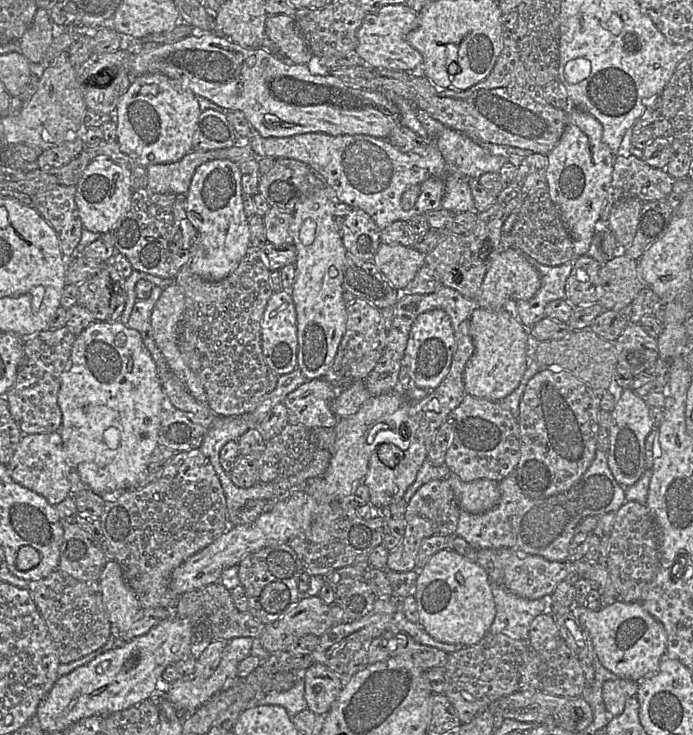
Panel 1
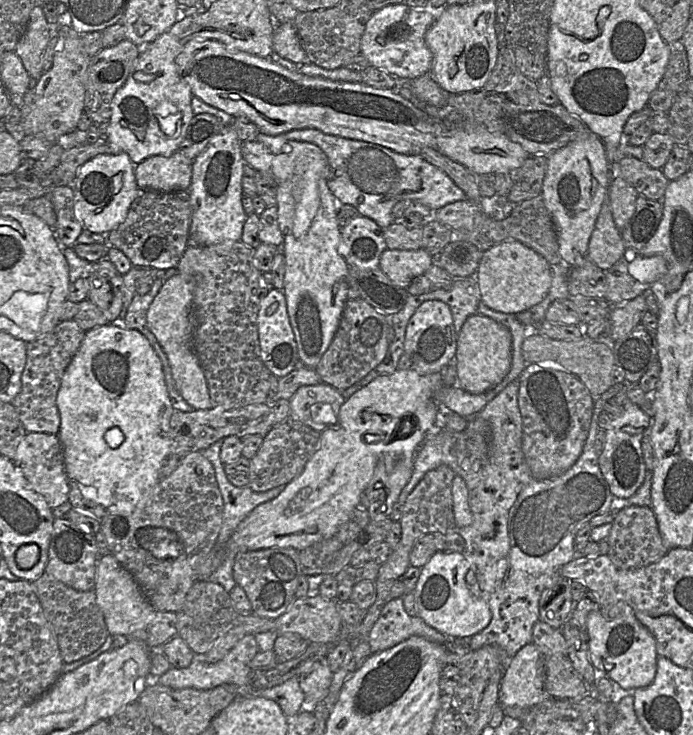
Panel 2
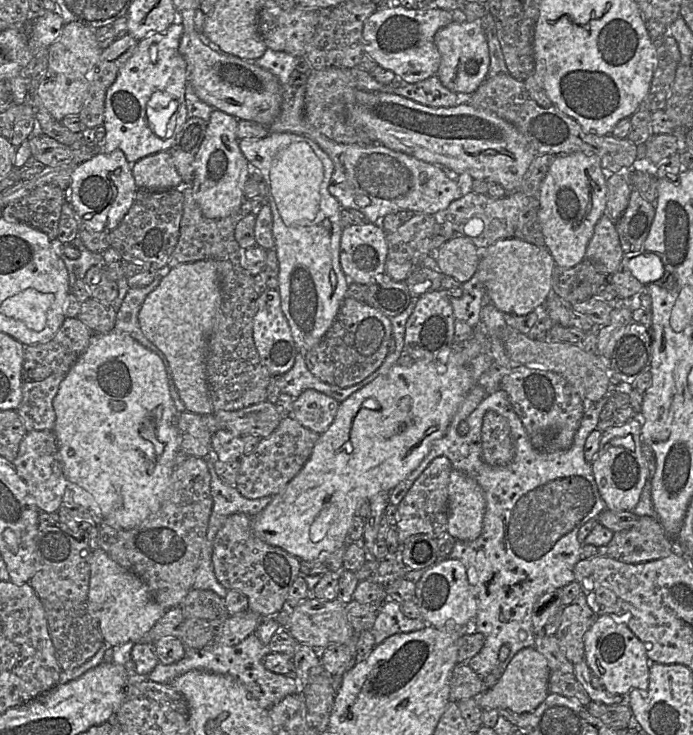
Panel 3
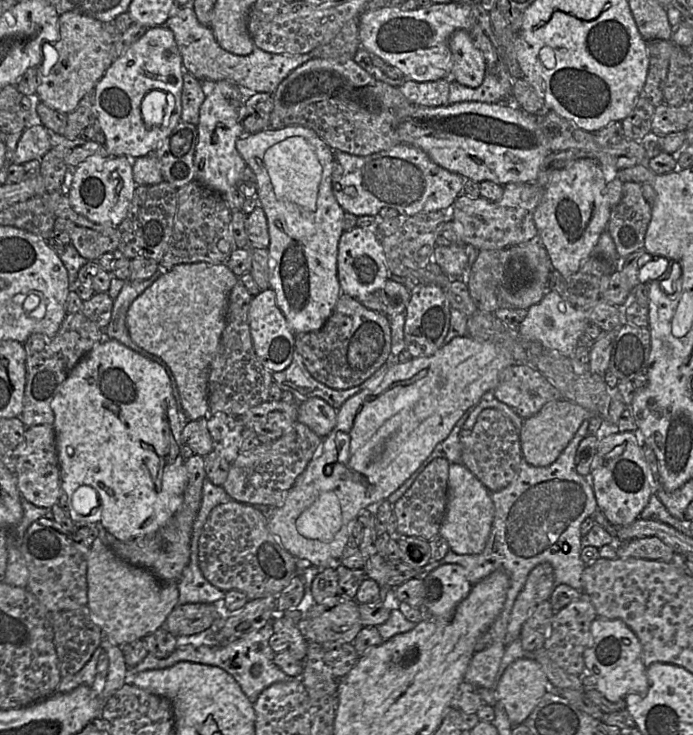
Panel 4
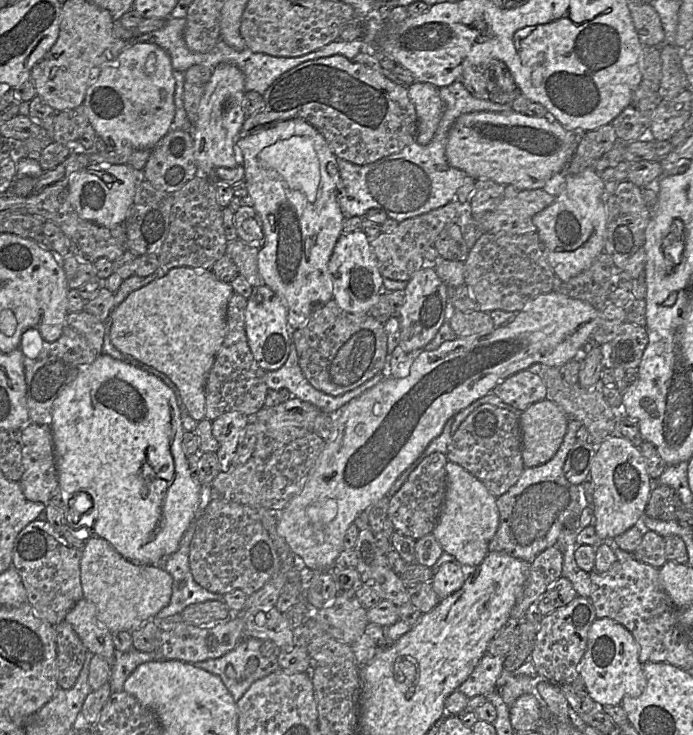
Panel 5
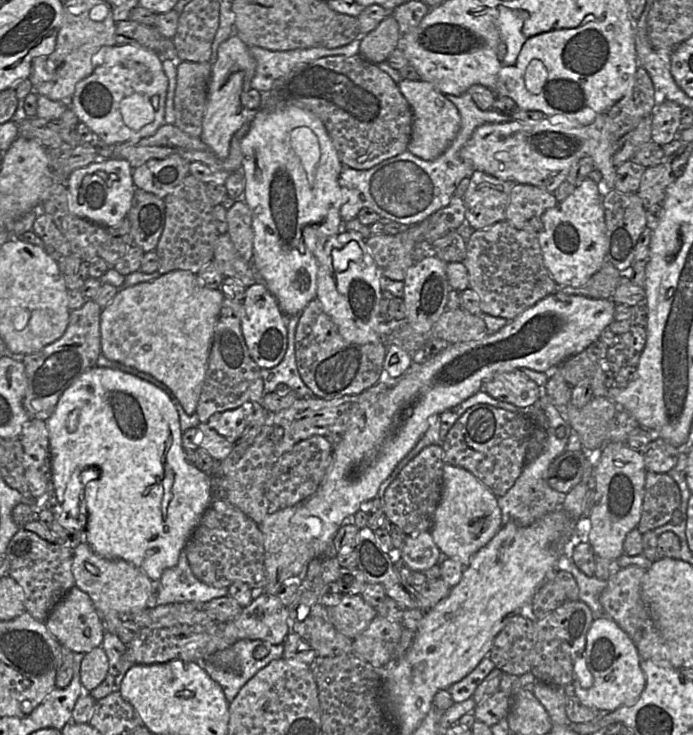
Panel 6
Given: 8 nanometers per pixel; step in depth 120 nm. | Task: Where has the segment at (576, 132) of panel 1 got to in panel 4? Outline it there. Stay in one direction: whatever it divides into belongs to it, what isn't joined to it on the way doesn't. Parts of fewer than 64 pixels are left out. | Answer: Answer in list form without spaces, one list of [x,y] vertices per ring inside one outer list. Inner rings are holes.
[[[582,158],[555,170],[544,187],[533,219],[554,270],[563,276],[580,269],[593,255],[601,234],[608,228],[611,207],[606,186],[602,166],[593,158]]]

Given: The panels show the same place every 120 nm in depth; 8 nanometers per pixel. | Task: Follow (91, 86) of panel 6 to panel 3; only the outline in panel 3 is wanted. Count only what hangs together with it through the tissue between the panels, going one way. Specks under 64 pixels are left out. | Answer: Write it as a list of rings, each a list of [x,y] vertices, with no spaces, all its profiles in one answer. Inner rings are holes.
[[[172,24],[164,32],[145,37],[138,42],[133,55],[120,68],[116,80],[106,93],[103,122],[106,135],[103,142],[98,142],[101,144],[101,153],[111,154],[121,150],[126,160],[134,164],[146,156],[168,152],[173,146],[177,135],[188,120],[185,104],[186,63],[179,53],[183,32],[182,24]]]

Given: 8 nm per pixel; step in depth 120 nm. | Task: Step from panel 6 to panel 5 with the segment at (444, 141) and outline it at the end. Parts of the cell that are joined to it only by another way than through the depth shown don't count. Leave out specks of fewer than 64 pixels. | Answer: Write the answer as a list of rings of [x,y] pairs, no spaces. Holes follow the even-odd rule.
[[[413,82],[407,86],[408,95],[417,114],[415,141],[427,145],[433,138],[444,112],[439,89],[425,82]]]

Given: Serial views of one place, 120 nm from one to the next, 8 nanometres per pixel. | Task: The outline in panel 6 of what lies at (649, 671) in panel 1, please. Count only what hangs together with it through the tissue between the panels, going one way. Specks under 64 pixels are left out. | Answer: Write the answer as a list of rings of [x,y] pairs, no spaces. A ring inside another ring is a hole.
[[[599,617],[593,620],[586,636],[584,658],[593,676],[593,685],[583,688],[577,678],[572,682],[575,696],[582,705],[600,712],[611,712],[637,702],[646,685],[645,674],[640,668],[640,656],[635,643],[612,618]]]

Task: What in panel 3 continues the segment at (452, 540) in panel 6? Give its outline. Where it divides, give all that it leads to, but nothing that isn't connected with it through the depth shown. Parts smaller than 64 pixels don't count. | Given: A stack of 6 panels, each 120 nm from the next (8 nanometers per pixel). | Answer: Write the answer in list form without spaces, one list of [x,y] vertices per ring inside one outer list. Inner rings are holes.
[[[453,469],[448,486],[447,532],[456,540],[477,539],[483,526],[486,500],[480,485],[467,474]]]

